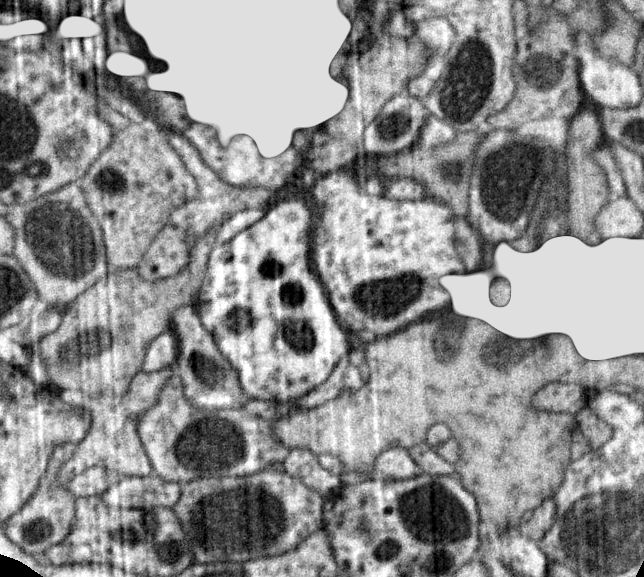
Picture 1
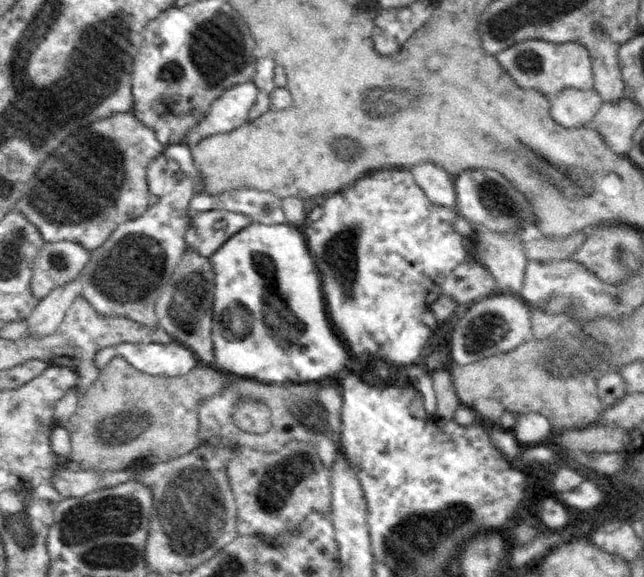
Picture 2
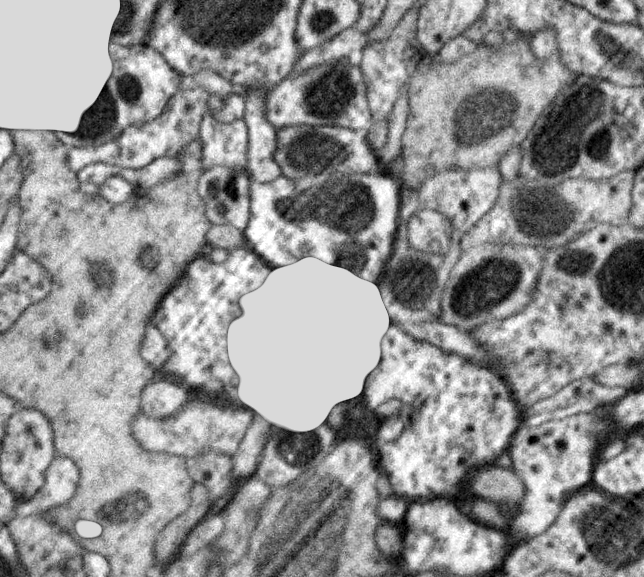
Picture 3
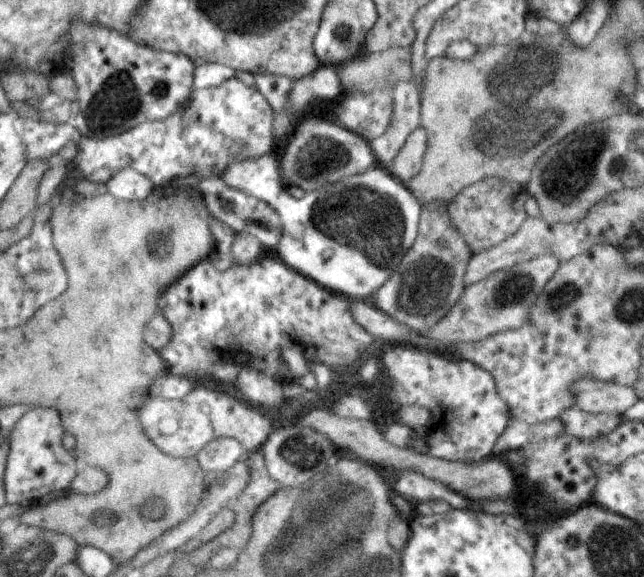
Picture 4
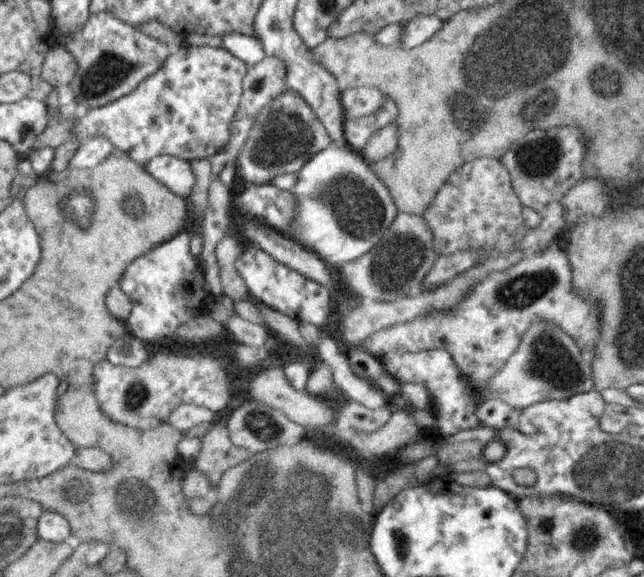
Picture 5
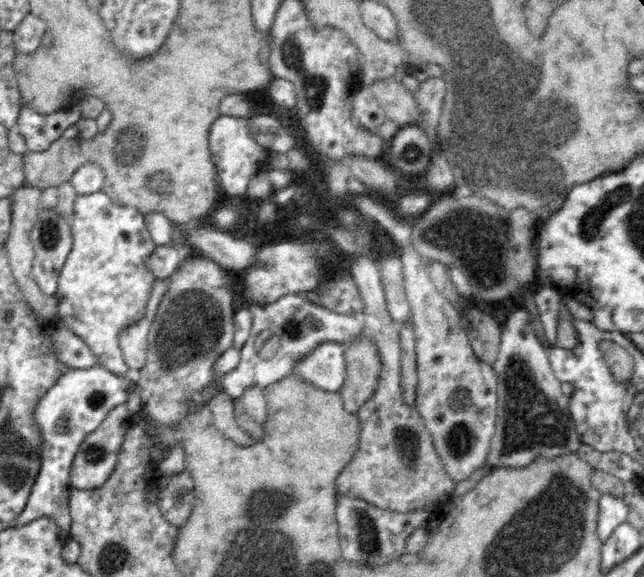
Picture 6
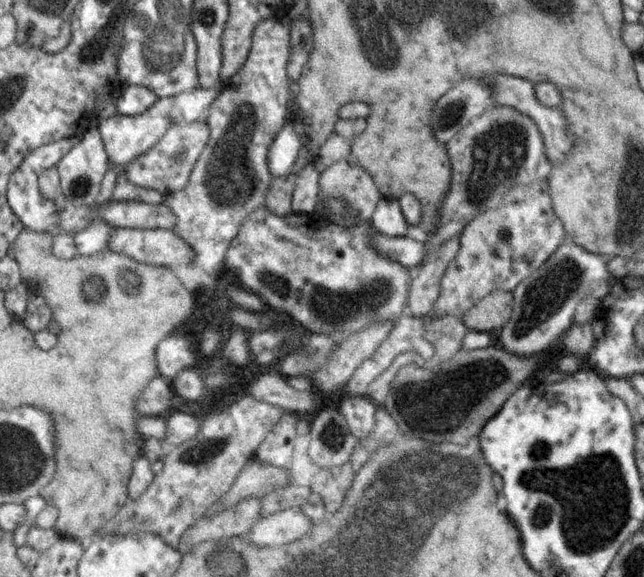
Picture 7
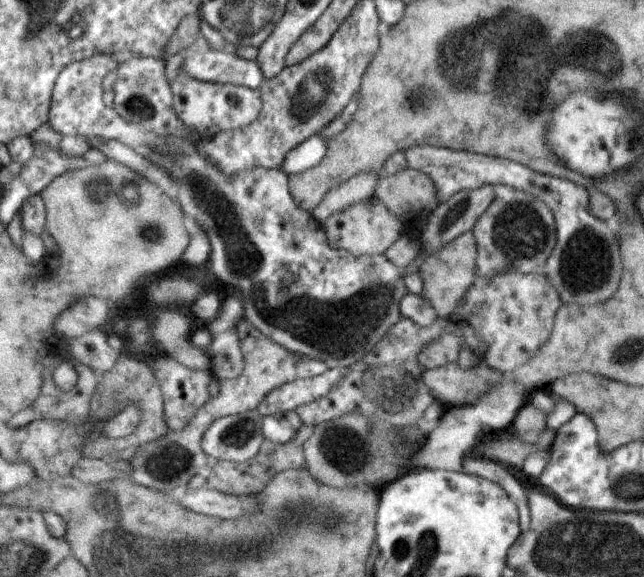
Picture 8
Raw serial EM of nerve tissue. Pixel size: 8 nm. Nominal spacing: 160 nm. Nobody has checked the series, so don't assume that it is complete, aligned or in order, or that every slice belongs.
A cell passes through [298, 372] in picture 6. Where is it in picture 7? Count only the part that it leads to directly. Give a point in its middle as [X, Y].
[389, 218]

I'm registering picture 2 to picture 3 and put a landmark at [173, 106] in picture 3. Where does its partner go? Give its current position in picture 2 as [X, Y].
[182, 124]

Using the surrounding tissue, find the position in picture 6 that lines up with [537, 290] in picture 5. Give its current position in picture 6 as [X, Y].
[471, 467]

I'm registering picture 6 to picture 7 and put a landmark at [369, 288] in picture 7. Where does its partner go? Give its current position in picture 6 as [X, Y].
[358, 294]

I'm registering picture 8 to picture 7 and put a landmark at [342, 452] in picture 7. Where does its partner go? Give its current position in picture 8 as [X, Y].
[255, 452]

